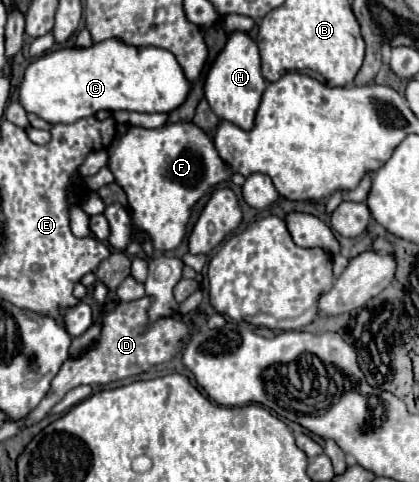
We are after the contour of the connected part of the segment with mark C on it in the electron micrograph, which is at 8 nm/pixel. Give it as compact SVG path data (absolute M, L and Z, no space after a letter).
M103 40L91 48L61 48L37 58L25 70L25 78L19 88L19 102L29 114L37 114L47 122L73 124L81 118L93 116L99 110L131 110L131 112L161 112L169 114L177 110L189 96L191 82L187 80L177 58L163 48L133 48L121 40Z

